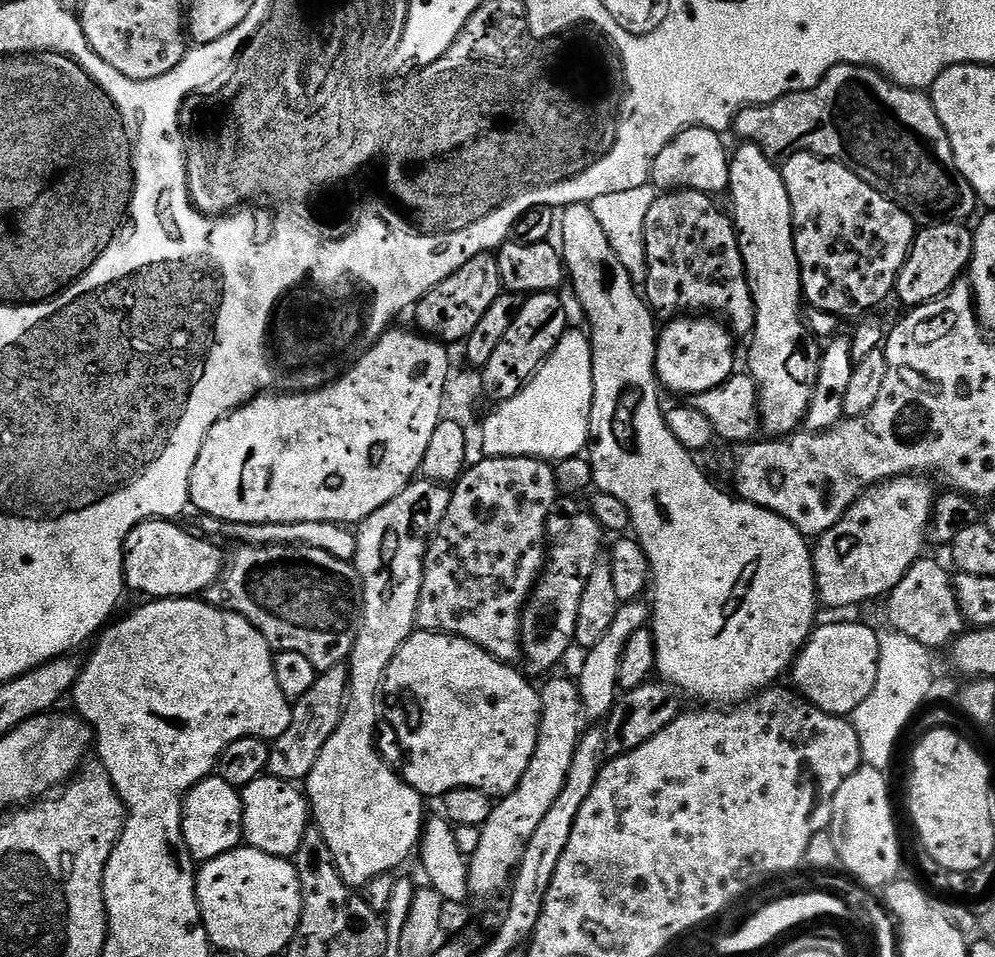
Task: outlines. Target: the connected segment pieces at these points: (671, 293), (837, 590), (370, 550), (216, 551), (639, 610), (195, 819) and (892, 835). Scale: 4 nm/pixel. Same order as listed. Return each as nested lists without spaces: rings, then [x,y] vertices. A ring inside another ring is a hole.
[[[694,191],[657,195],[646,214],[648,277],[642,295],[657,317],[709,312],[726,322],[737,337],[748,338],[754,330],[756,307],[742,262],[740,238],[731,215],[715,202],[711,195]]]
[[[920,474],[895,476],[892,480],[883,480],[862,493],[846,510],[846,514],[830,530],[823,532],[815,541],[812,554],[812,569],[816,575],[816,595],[819,603],[828,608],[852,608],[855,604],[864,604],[867,600],[887,597],[889,592],[902,582],[906,570],[915,560],[921,559],[924,540],[929,539],[932,523],[932,507],[936,503],[937,493],[932,493],[931,479]]]
[[[417,478],[409,484],[398,498],[386,502],[370,518],[366,518],[355,533],[357,552],[354,559],[356,569],[364,585],[364,609],[360,612],[360,629],[356,641],[348,655],[347,703],[344,706],[342,722],[338,722],[338,730],[330,734],[330,742],[322,746],[322,754],[318,754],[318,762],[314,762],[314,770],[310,770],[306,781],[306,795],[310,805],[310,816],[322,834],[326,846],[330,846],[330,854],[334,854],[334,866],[338,866],[338,874],[351,888],[363,889],[374,878],[387,872],[395,873],[399,864],[408,860],[408,855],[417,851],[421,840],[421,832],[426,821],[424,814],[425,797],[404,781],[403,775],[396,772],[376,753],[376,744],[372,735],[376,732],[376,715],[381,715],[382,685],[384,672],[390,666],[394,654],[417,631],[416,611],[422,590],[424,577],[424,556],[428,545],[446,514],[446,506],[450,506],[452,488],[446,484],[436,484],[433,480]]]
[[[143,520],[130,534],[124,543],[124,583],[129,589],[141,592],[144,598],[153,600],[179,600],[196,598],[216,583],[216,579],[226,567],[226,556],[220,553],[219,543],[179,528],[179,523],[170,520]]]
[[[624,602],[621,603],[618,614],[614,622],[610,625],[610,630],[606,630],[606,635],[598,641],[598,646],[587,649],[583,653],[584,661],[580,664],[580,700],[584,703],[583,719],[588,722],[600,722],[612,711],[621,691],[618,670],[622,662],[622,654],[628,645],[628,639],[634,634],[634,630],[645,627],[650,620],[650,608],[647,603]]]
[[[215,774],[199,780],[184,797],[184,821],[182,834],[186,850],[190,850],[193,861],[213,860],[241,847],[244,838],[242,826],[242,802],[240,792],[230,782]]]
[[[860,767],[838,786],[832,803],[830,831],[834,846],[838,846],[839,867],[845,868],[860,883],[857,885],[868,890],[883,889],[901,875],[900,836],[896,833],[892,796],[884,776],[887,775],[879,768]]]

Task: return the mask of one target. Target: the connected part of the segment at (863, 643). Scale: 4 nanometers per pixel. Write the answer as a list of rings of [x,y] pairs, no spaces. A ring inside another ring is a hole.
[[[823,624],[813,631],[800,655],[796,657],[796,663],[790,669],[791,683],[805,700],[826,714],[848,718],[854,710],[858,710],[858,706],[862,706],[862,702],[866,702],[866,698],[870,698],[870,690],[874,690],[874,682],[878,678],[880,636],[864,624]]]

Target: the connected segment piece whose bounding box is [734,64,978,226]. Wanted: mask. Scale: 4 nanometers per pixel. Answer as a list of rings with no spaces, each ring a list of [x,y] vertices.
[[[839,64],[810,90],[791,92],[769,104],[741,108],[734,121],[734,132],[741,136],[741,141],[756,143],[777,162],[799,152],[809,152],[822,160],[837,160],[839,164],[845,164],[858,174],[858,178],[862,178],[862,182],[874,186],[878,194],[906,210],[917,225],[959,224],[977,215],[976,195],[954,162],[950,138],[946,138],[946,130],[934,110],[931,95],[915,88],[903,88],[875,68],[863,64]]]

